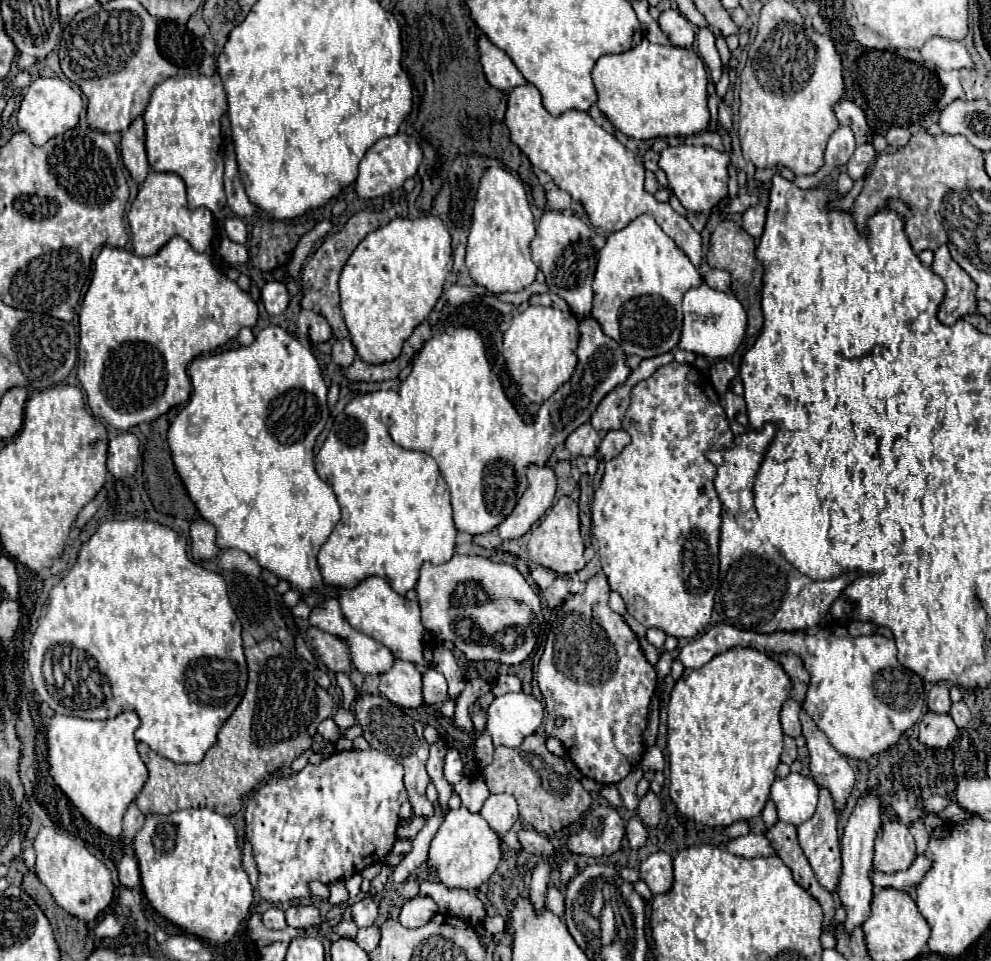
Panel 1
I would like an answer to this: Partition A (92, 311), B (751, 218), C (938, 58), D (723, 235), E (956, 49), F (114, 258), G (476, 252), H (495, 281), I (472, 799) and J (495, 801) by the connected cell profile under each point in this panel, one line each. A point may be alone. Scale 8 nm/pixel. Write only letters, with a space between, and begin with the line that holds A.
A F
B
C E
D
G H
I
J

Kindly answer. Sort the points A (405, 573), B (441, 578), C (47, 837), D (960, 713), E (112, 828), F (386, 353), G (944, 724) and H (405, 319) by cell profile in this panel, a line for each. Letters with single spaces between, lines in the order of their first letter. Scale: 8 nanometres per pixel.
A
B
C
D
E
F H
G

